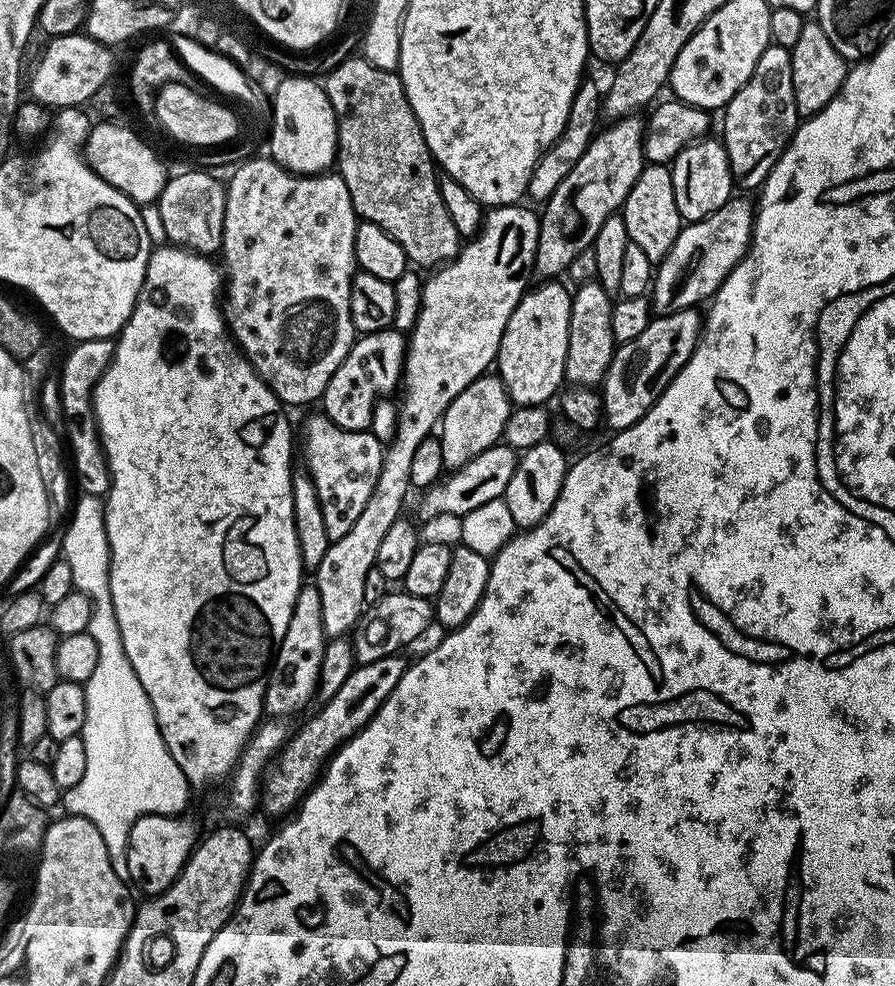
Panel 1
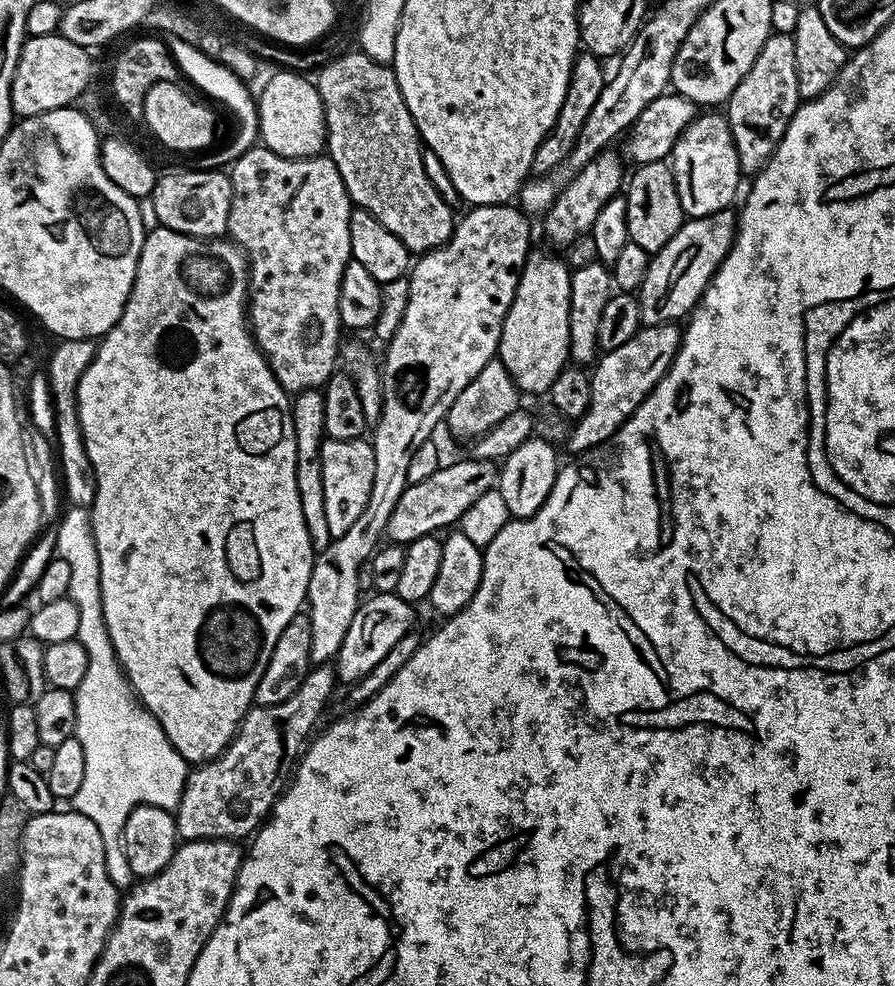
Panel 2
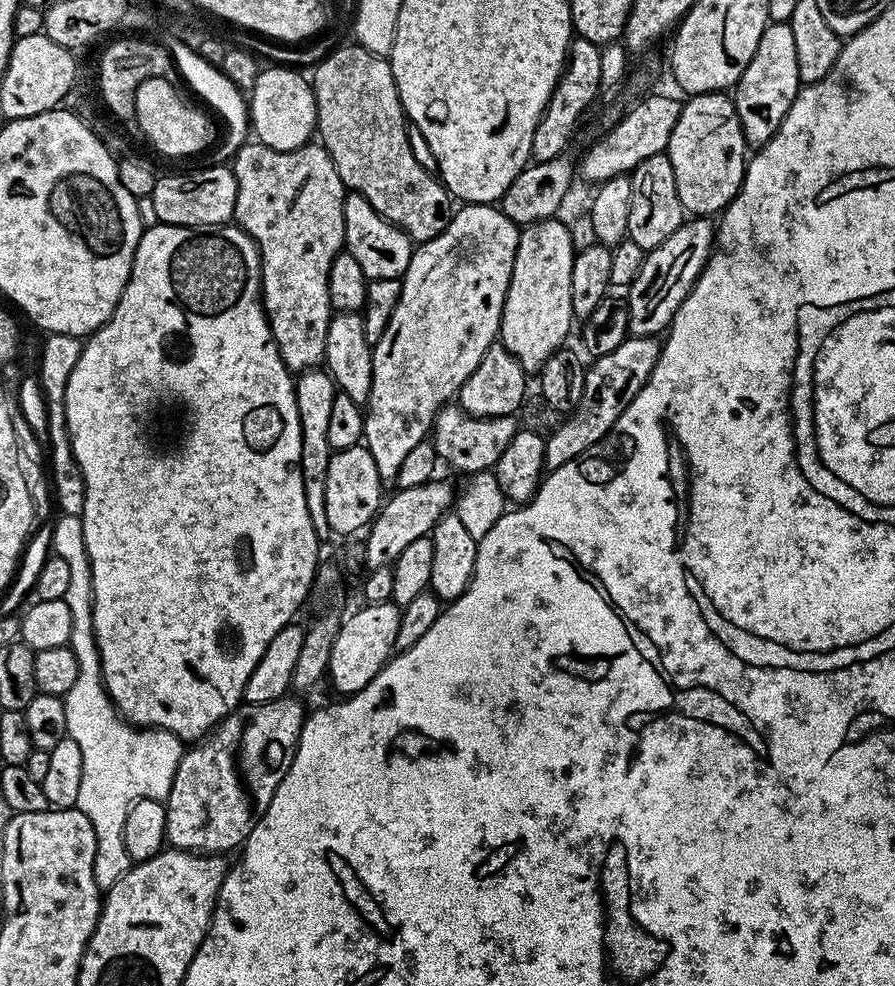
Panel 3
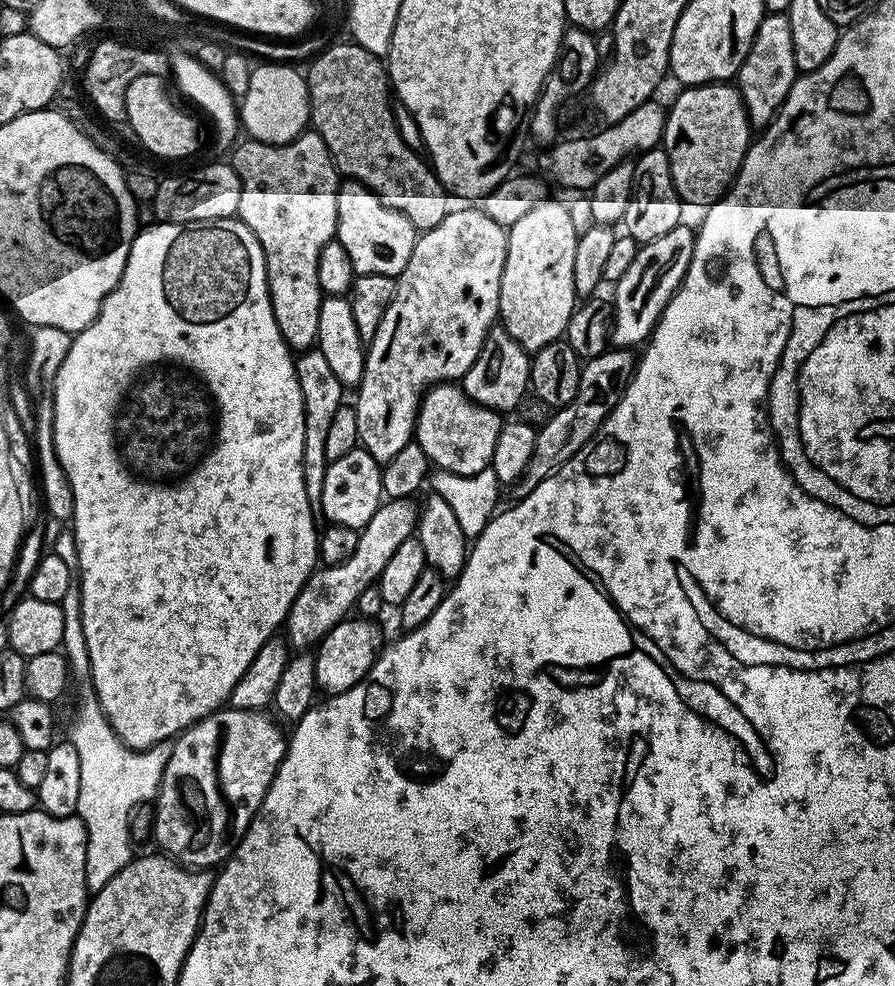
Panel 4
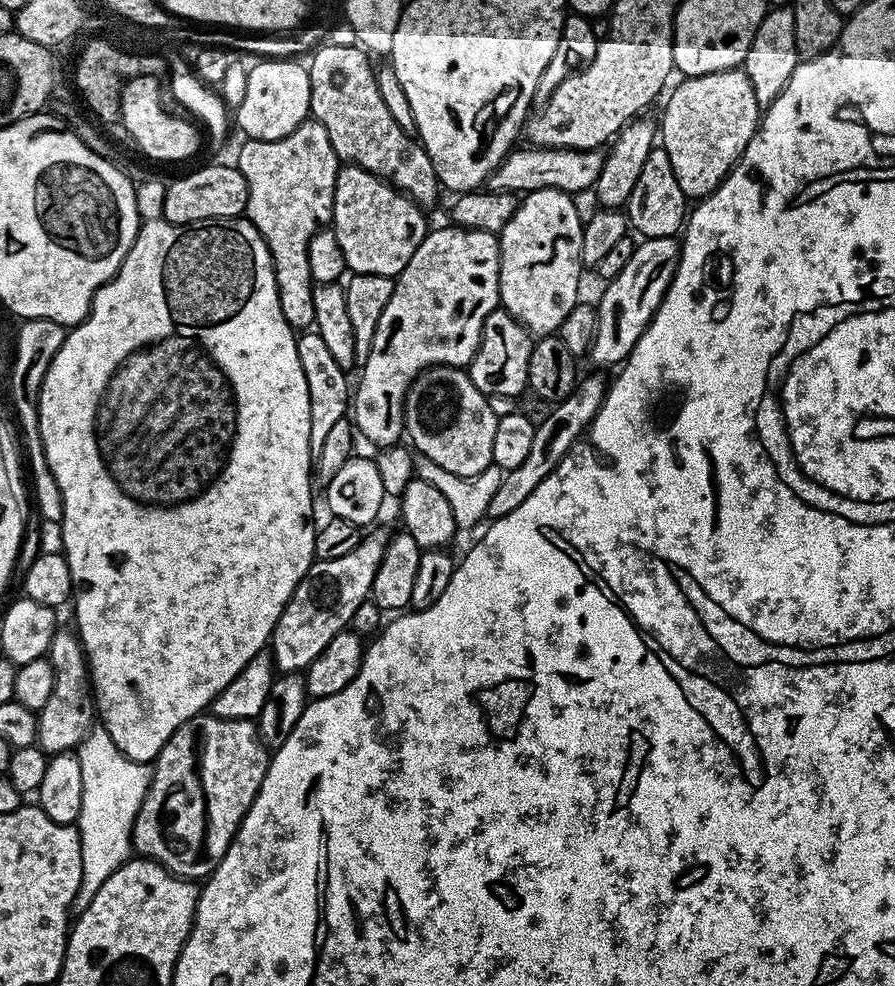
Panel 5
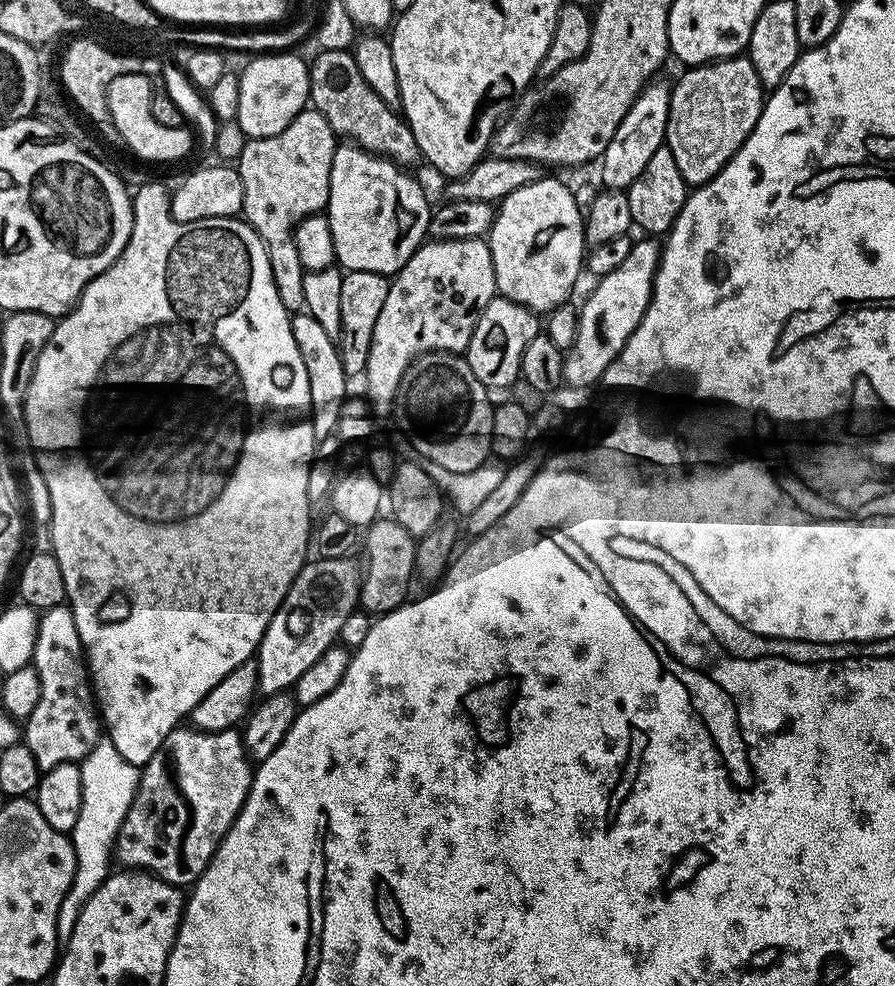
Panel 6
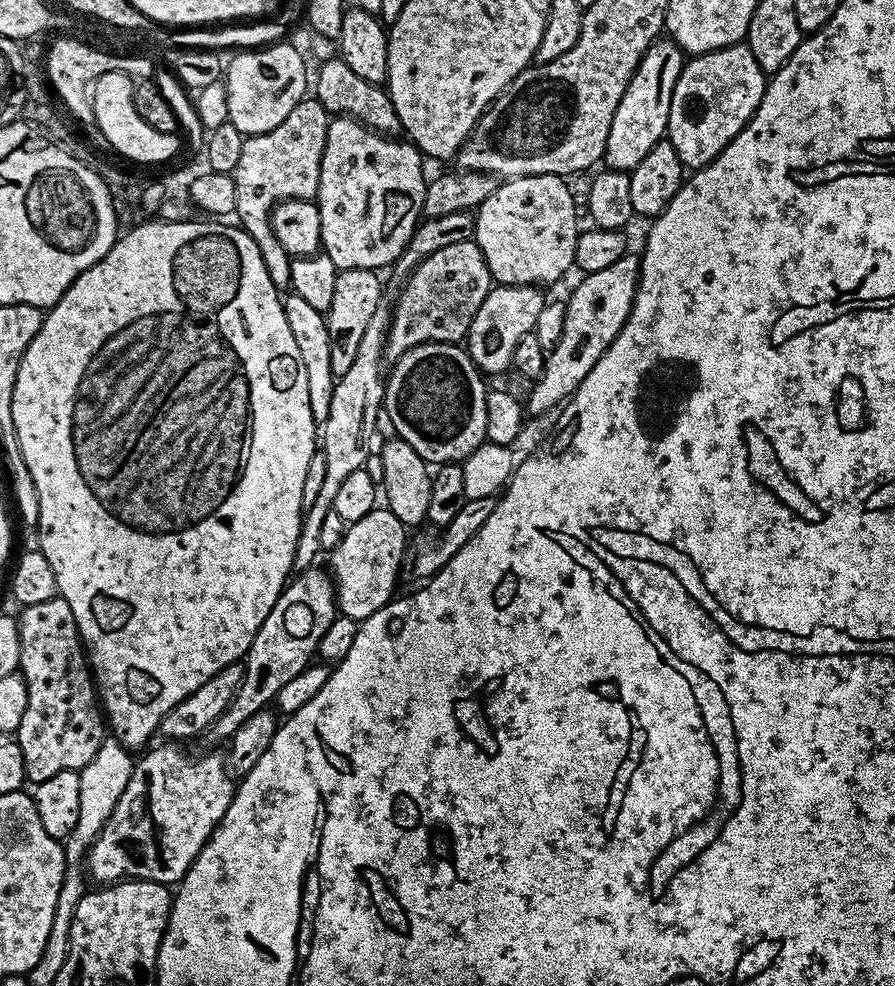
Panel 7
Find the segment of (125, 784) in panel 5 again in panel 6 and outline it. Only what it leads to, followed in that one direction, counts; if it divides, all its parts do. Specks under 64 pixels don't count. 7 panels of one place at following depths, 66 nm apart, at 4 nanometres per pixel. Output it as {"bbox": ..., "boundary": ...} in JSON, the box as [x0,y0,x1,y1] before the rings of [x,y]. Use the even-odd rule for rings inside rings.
{"bbox":[56,738,141,942],"boundary":[[[102,738],[90,750],[85,760],[79,761],[82,778],[82,810],[78,814],[78,822],[70,833],[70,839],[76,855],[76,869],[70,890],[66,890],[66,898],[62,898],[62,906],[58,906],[58,922],[56,923],[56,939],[66,942],[74,930],[74,922],[78,922],[78,914],[82,906],[102,886],[102,882],[110,875],[108,863],[113,863],[116,835],[134,802],[136,788],[140,785],[141,769],[135,768],[127,760],[125,753],[114,746],[106,738]]]}

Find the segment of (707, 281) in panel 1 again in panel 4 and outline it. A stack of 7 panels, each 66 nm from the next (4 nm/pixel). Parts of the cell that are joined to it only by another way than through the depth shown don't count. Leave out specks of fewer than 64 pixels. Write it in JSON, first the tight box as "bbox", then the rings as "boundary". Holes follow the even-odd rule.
{"bbox":[610,222,693,350],"boundary":[[[682,222],[670,230],[670,234],[662,234],[662,238],[637,247],[634,262],[630,262],[626,274],[622,274],[622,278],[614,284],[616,302],[611,313],[610,340],[615,347],[632,350],[635,344],[643,345],[651,336],[670,298],[684,281],[692,258],[693,239],[693,229],[688,229],[687,223]]]}

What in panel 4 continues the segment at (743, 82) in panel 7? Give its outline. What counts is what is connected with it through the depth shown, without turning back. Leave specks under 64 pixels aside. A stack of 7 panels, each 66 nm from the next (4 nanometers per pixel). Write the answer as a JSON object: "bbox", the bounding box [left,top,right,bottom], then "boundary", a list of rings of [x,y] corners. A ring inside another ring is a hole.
{"bbox":[662,83,748,206],"boundary":[[[735,83],[693,84],[680,90],[664,118],[662,147],[668,155],[676,192],[685,205],[707,206],[728,191],[748,153],[748,132],[746,106]]]}

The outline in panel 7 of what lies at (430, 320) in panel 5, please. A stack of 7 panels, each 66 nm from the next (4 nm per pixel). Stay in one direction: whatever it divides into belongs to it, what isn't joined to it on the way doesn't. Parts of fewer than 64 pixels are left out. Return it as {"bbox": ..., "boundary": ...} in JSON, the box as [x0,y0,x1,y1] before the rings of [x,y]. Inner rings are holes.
{"bbox":[386,239,494,358],"boundary":[[[471,239],[434,250],[434,254],[425,258],[403,284],[400,301],[396,309],[391,309],[388,325],[386,352],[392,358],[399,358],[419,344],[455,344],[463,341],[474,322],[474,314],[478,314],[478,306],[482,306],[494,281],[482,250],[475,239]]]}

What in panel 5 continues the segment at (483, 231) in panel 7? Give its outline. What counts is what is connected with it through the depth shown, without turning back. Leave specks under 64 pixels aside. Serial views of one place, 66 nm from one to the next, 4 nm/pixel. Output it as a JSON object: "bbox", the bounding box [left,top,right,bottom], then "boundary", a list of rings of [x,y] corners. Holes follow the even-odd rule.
{"bbox":[498,188,582,337],"boundary":[[[543,188],[529,192],[517,203],[516,212],[498,233],[500,241],[500,302],[499,307],[509,312],[533,337],[559,333],[563,320],[581,299],[580,251],[582,230],[571,195],[557,188]]]}

